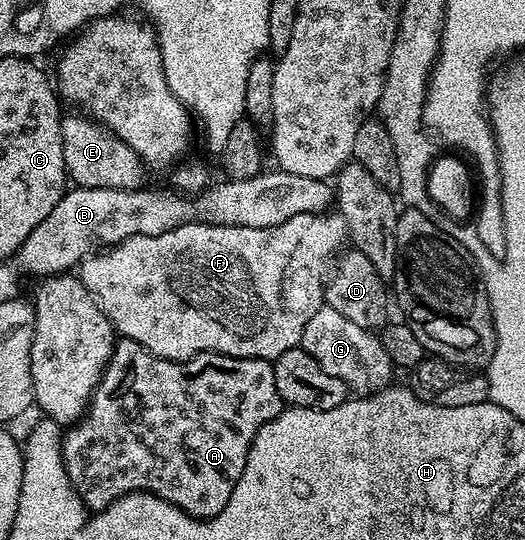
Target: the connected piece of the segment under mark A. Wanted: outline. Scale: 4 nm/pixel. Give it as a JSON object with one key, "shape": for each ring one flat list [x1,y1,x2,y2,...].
{"shape":[[118,339,113,346,113,353,109,364,89,399,87,414,75,424,68,425,61,441,61,453,67,474,71,478,74,490,84,502,86,509,94,513,101,512,111,502,129,492,153,492,159,498,179,506,189,516,196,516,198,520,210,520,231,498,231,490,235,490,235,482,239,482,239,474,243,474,243,466,247,466,247,454,251,450,251,442,255,434,271,418,275,418,283,407,279,390,275,390,275,370,268,360,259,358,239,358,238,356,224,356,218,352,201,352,192,356,190,360,164,360,161,356,152,356,139,342]]}

